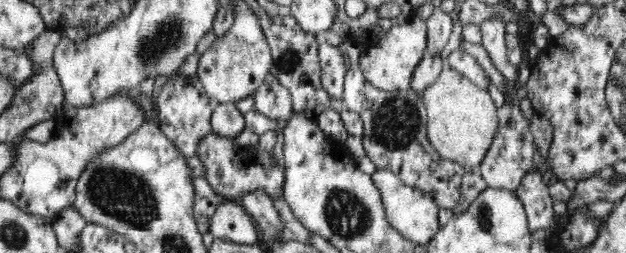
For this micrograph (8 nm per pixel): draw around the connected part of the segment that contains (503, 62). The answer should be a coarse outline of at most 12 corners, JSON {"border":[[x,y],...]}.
{"border":[[488,17],[481,44],[506,81],[515,84],[518,70],[509,63],[505,18]]}

